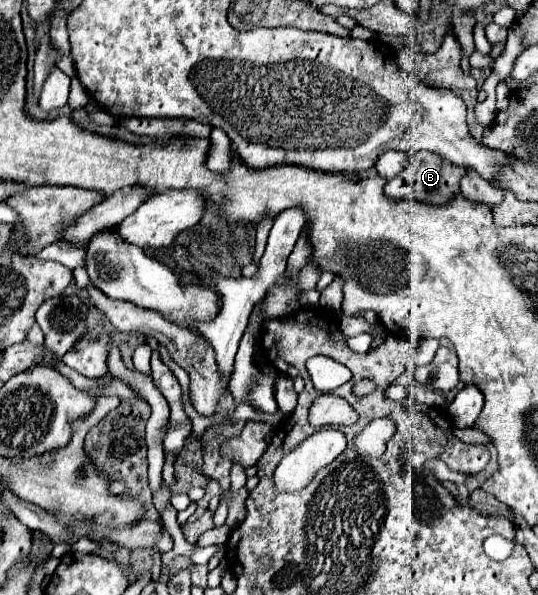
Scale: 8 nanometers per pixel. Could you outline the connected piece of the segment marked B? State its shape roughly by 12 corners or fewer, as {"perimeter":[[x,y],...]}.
{"perimeter":[[432,151],[410,153],[408,167],[386,183],[394,201],[442,207],[460,193],[464,167]]}

